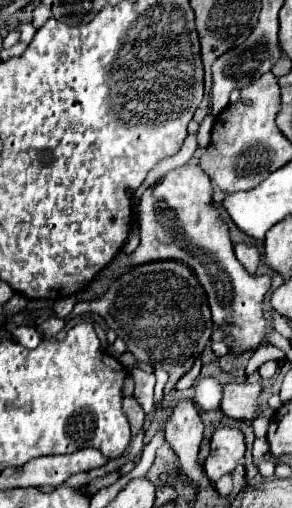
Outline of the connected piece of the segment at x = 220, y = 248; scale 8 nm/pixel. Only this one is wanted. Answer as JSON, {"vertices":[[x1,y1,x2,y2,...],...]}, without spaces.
{"vertices":[[187,165,173,169,155,185,143,191,137,205,137,225,141,231,141,243,135,253,117,253,109,265,105,265,97,279,119,273,123,267,151,263,159,259,175,259,191,267,203,285,213,323,225,333,225,343,233,355,255,351,267,335,267,319,263,317,263,297,271,287,267,275,249,275,235,259,233,243,229,241,229,229,221,221,217,209,211,205,211,181,199,165]]}

